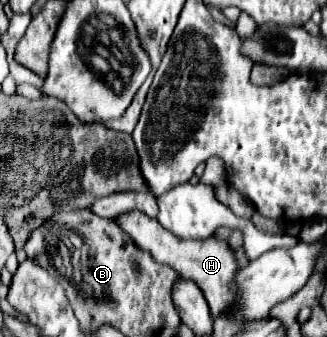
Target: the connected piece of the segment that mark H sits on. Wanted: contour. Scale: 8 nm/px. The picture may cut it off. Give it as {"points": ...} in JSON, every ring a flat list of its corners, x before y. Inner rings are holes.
{"points":[[126,212,124,216,118,218,118,224,124,228,124,232,128,232,136,244,142,250,152,252,152,256,156,260,160,260,162,264,170,264,172,268,176,268,186,280,194,280,196,286,204,292,212,316,218,318,220,312,224,312,224,308,228,308,228,292,232,290,232,276,238,270,236,258,234,258,234,250,216,238,208,238,208,240,182,240,178,236,174,236,172,232,166,232,164,226,160,226,160,222,156,218,148,218,144,212]]}

